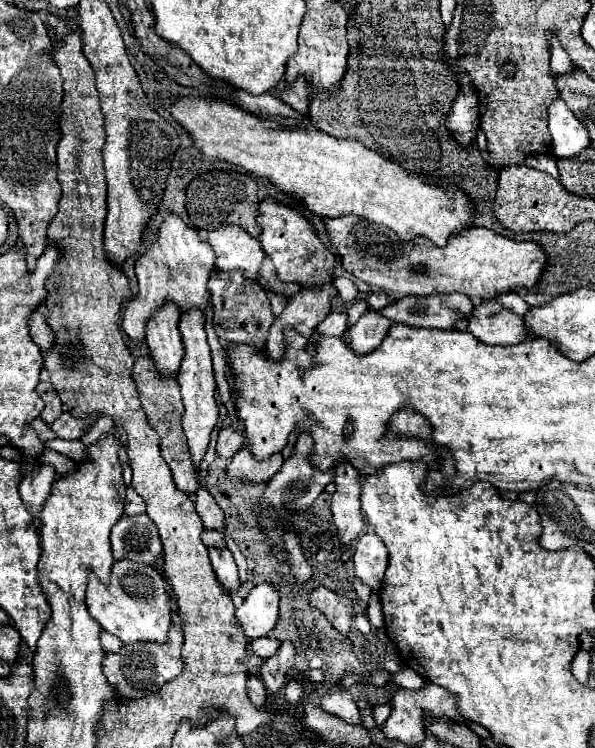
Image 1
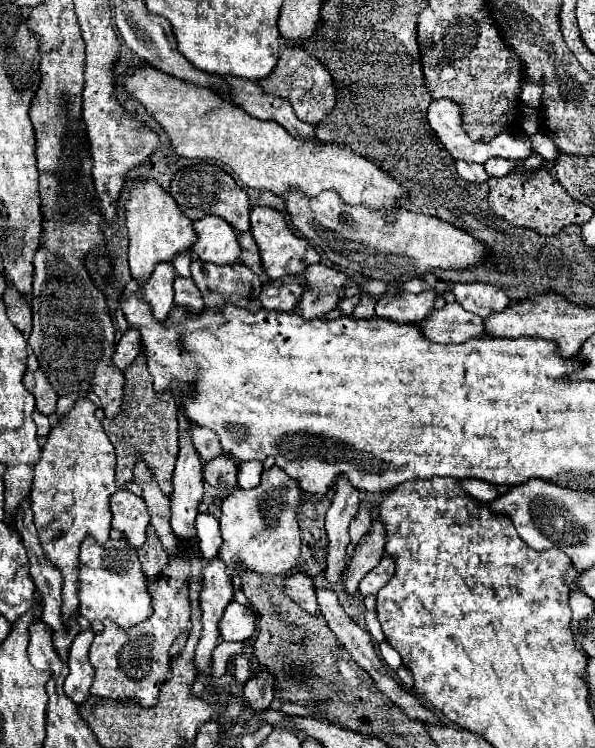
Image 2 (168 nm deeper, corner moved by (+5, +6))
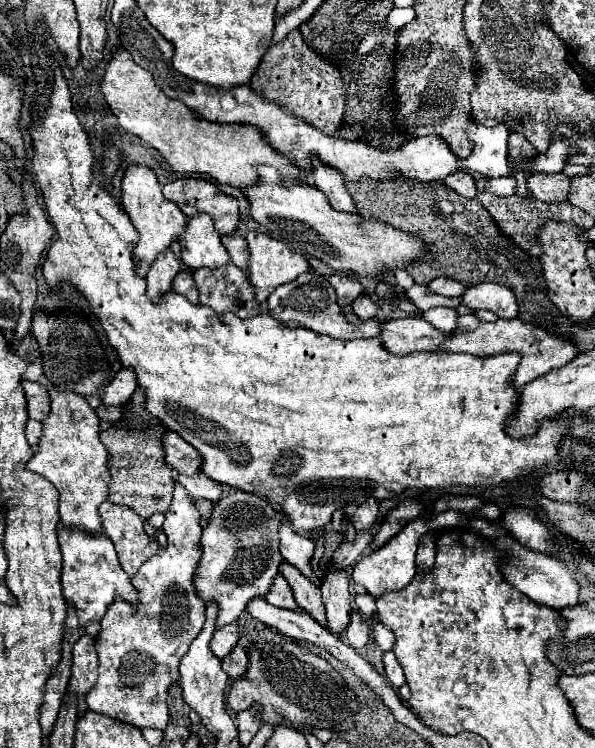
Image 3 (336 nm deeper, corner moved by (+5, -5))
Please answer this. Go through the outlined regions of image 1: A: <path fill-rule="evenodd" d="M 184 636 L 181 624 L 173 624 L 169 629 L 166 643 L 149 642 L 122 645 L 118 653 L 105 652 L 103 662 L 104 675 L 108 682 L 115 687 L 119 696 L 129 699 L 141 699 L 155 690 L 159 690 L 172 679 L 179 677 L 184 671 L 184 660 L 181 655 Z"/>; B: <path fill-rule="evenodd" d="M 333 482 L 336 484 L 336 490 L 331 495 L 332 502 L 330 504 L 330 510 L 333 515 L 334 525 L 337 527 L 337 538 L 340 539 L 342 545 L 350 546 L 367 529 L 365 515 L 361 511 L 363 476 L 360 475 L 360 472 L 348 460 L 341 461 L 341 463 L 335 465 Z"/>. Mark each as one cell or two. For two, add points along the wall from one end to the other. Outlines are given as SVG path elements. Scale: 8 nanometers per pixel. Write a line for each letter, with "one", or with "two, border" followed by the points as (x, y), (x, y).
A: one
B: one

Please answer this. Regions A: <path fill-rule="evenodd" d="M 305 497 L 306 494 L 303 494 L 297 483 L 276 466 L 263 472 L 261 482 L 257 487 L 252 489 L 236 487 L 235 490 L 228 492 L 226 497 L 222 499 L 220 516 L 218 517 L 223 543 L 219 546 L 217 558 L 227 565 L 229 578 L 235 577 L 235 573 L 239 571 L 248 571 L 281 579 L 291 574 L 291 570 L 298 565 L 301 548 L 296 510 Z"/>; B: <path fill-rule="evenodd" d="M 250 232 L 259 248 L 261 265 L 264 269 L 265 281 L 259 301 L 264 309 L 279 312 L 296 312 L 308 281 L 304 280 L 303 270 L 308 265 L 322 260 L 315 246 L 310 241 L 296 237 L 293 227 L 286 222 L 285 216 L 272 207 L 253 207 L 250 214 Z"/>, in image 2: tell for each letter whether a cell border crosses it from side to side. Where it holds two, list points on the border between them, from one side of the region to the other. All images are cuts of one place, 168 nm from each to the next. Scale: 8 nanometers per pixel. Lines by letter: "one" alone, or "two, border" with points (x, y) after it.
A: one
B: two, border (301, 274), (286, 274), (273, 279), (265, 279)

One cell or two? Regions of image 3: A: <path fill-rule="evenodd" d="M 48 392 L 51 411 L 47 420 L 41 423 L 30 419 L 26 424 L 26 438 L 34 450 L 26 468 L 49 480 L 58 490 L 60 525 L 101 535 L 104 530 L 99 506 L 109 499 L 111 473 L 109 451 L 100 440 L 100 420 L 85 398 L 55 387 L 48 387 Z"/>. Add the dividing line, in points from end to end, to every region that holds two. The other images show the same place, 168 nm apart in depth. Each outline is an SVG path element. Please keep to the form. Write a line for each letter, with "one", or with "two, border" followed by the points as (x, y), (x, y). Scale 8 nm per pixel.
A: two, border (43, 423), (37, 451), (34, 453)

